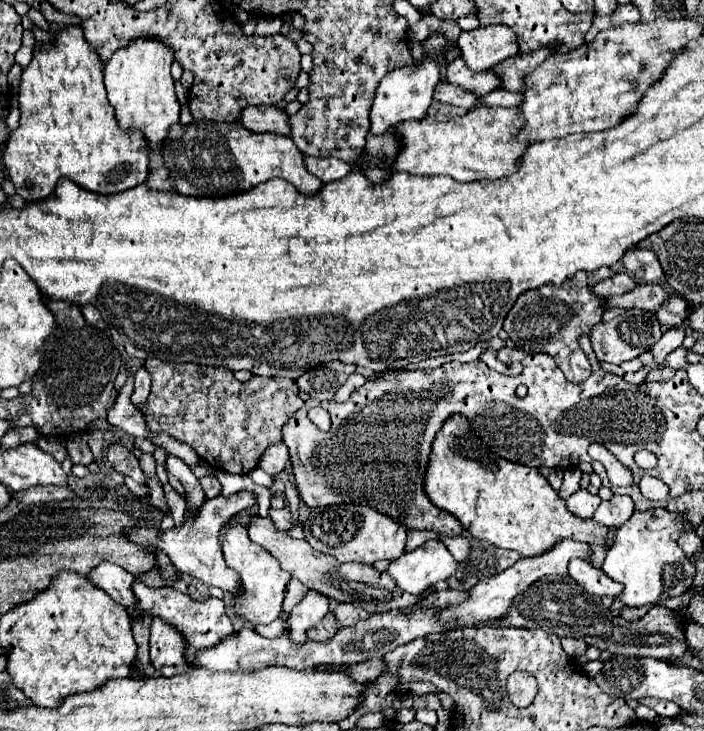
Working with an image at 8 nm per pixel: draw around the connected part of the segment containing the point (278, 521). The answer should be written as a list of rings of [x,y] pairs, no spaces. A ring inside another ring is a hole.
[[[270,508],[270,518],[272,518],[272,522],[274,522],[280,530],[290,530],[290,528],[294,526],[294,516],[292,516],[290,508],[282,508],[282,510]]]

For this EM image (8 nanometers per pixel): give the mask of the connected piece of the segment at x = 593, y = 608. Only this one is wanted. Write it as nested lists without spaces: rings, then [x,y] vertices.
[[[548,576],[538,580],[524,594],[516,596],[512,602],[508,616],[494,620],[492,624],[512,624],[518,628],[542,628],[546,632],[554,632],[564,638],[580,638],[588,646],[596,646],[600,650],[608,650],[610,654],[622,656],[652,656],[658,660],[676,658],[680,660],[684,652],[688,652],[688,644],[682,632],[682,622],[674,616],[672,610],[664,606],[654,606],[636,622],[626,622],[620,616],[614,616],[604,604],[602,598],[588,594],[578,582],[566,576]]]

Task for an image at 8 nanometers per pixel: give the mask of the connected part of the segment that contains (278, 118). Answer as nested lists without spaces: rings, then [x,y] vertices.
[[[246,106],[240,116],[240,124],[256,134],[262,132],[276,132],[284,136],[290,134],[288,116],[284,110],[276,106]]]

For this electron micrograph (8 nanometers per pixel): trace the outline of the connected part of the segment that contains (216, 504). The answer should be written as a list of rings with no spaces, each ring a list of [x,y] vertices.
[[[242,490],[230,496],[218,496],[214,500],[206,500],[206,504],[200,508],[200,512],[194,518],[186,518],[186,522],[182,524],[182,528],[172,528],[168,532],[164,532],[164,536],[156,536],[154,528],[132,528],[128,530],[128,538],[134,544],[140,544],[144,548],[162,548],[172,564],[182,572],[182,574],[190,574],[192,578],[198,578],[200,582],[204,582],[206,586],[216,586],[222,592],[228,592],[230,596],[236,596],[242,590],[242,582],[236,576],[236,572],[232,572],[220,552],[220,542],[218,542],[218,532],[224,526],[224,522],[228,522],[234,514],[248,510],[256,504],[256,494],[250,490]]]

